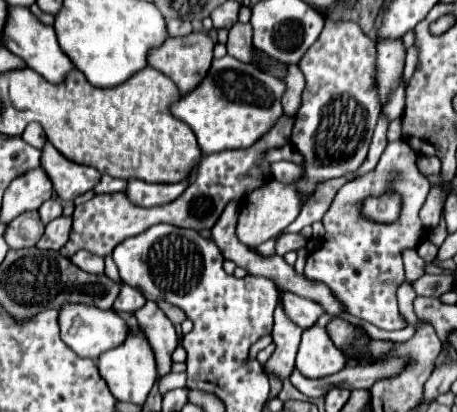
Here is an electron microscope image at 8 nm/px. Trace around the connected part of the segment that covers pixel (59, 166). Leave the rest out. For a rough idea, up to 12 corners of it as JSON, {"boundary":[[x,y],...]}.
{"boundary":[[48,139],[40,167],[62,201],[90,191],[94,167],[62,157]]}

